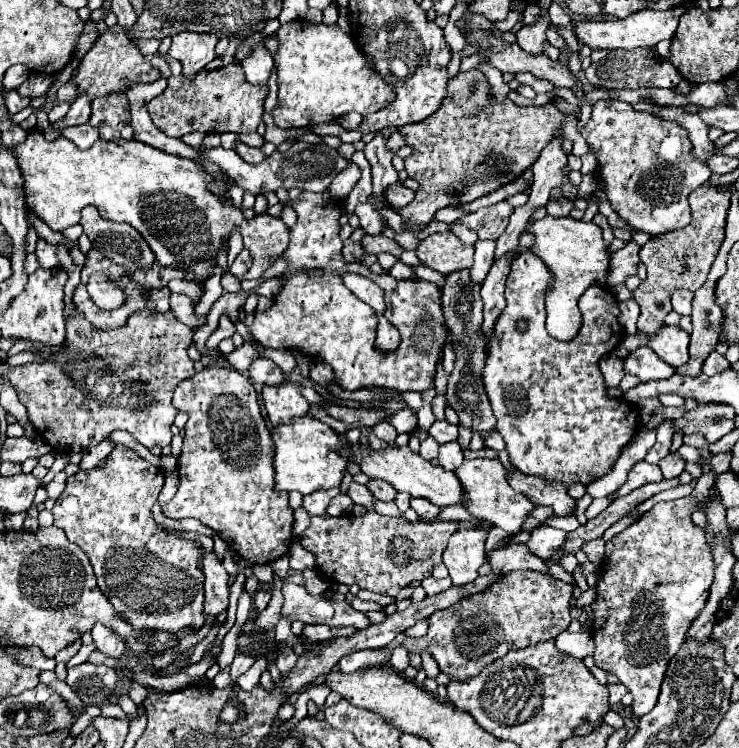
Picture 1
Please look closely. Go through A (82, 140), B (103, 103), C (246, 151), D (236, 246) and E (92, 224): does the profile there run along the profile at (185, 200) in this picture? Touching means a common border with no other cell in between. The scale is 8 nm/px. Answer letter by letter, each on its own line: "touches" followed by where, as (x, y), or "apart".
A: touches (76, 144)
B: touches (116, 139)
C: apart
D: touches (240, 235)
E: touches (119, 222)

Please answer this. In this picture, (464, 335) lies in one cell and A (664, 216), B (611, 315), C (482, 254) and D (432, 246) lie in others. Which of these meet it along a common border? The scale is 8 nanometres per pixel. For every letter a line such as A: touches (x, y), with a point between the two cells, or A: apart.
A: apart
B: touches (483, 385)
C: touches (472, 278)
D: touches (457, 270)

